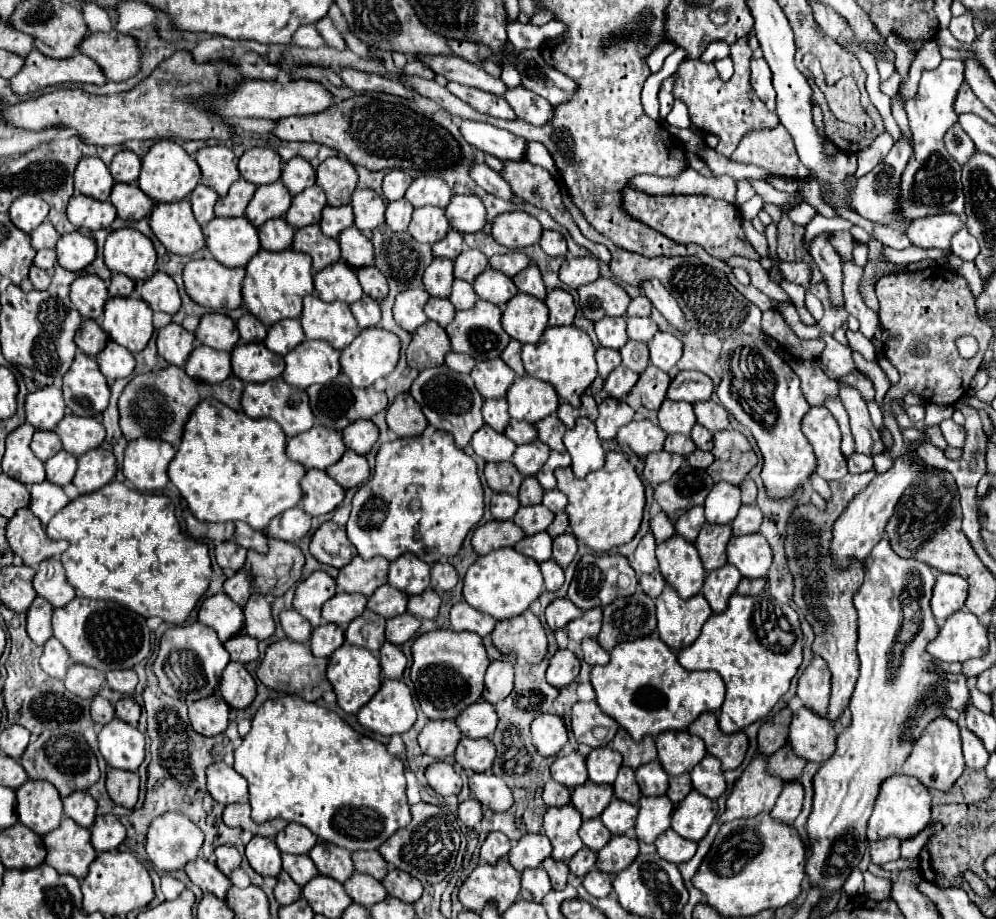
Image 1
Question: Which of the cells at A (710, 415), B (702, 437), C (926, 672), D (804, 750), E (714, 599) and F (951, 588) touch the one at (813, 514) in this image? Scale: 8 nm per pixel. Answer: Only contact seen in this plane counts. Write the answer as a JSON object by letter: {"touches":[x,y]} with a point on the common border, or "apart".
{"A":"apart","B":"apart","C":{"touches":[857,634]},"D":{"touches":[830,721]},"E":"apart","F":"apart"}

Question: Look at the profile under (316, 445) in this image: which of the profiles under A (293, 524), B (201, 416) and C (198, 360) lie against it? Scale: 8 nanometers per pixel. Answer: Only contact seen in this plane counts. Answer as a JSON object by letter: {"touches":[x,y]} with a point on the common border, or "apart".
{"A":"apart","B":{"touches":[291,458]},"C":"apart"}

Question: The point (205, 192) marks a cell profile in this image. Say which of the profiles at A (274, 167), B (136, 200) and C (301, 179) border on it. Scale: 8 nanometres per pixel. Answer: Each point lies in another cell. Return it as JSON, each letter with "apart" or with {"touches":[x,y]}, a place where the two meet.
{"A":"apart","B":"apart","C":"apart"}

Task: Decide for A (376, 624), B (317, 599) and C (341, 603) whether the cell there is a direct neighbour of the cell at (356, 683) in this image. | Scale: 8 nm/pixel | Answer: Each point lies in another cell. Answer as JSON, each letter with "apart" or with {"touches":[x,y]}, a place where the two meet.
{"A":{"touches":[361,646]},"B":"apart","C":"apart"}

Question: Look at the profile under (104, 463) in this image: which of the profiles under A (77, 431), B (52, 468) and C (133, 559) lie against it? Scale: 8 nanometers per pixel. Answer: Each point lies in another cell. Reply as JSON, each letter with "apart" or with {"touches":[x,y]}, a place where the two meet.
{"A":{"touches":[90,450]},"B":{"touches":[75,470]},"C":{"touches":[98,489]}}

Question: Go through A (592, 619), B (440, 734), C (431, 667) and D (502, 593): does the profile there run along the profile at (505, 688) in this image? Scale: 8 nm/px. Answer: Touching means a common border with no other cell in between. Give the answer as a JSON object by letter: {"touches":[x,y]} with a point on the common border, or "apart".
{"A":"apart","B":"apart","C":{"touches":[483,679]},"D":"apart"}

